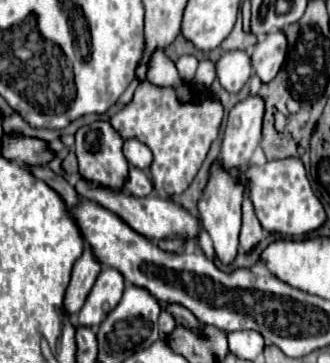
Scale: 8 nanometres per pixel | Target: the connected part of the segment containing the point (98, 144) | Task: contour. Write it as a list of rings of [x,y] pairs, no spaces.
[[[96,121],[94,129],[82,127],[76,133],[76,157],[78,157],[78,173],[82,179],[96,183],[100,187],[120,191],[128,181],[128,161],[122,155],[122,137],[112,129],[106,121]]]

